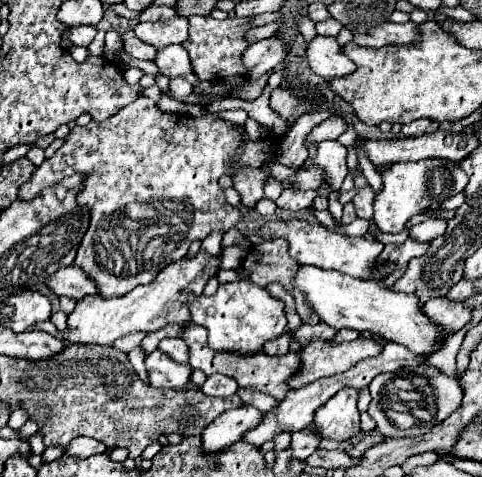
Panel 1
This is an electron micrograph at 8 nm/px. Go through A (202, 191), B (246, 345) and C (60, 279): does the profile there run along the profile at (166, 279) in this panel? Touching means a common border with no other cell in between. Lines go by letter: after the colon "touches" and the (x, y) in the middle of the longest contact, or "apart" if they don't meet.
A: touches (141, 284)
B: touches (187, 305)
C: touches (87, 296)

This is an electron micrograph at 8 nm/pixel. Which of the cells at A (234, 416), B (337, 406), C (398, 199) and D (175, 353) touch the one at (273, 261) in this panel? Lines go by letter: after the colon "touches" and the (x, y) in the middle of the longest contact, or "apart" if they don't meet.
A: apart
B: apart
C: apart
D: apart

